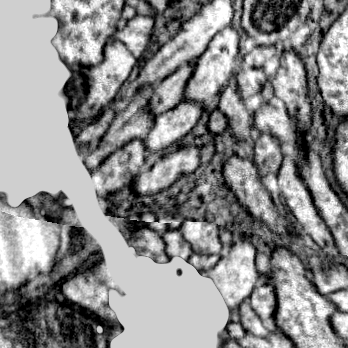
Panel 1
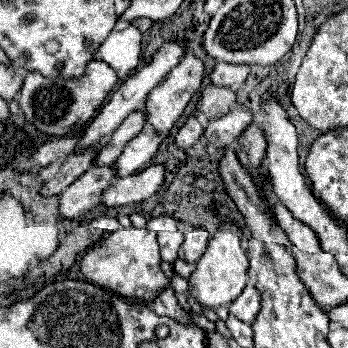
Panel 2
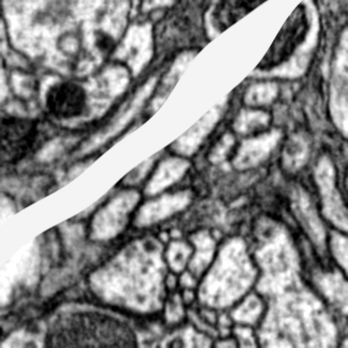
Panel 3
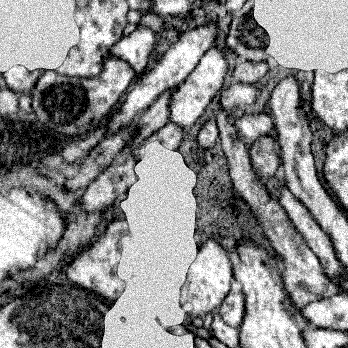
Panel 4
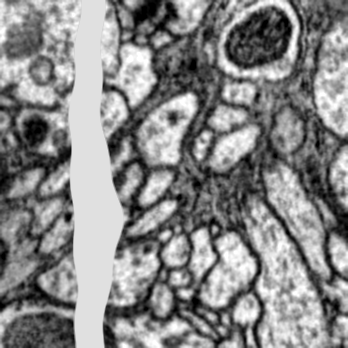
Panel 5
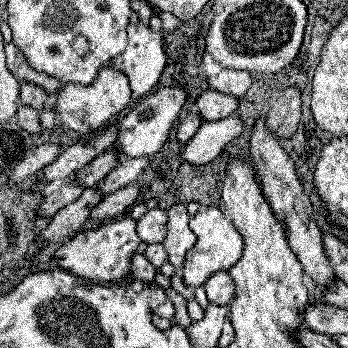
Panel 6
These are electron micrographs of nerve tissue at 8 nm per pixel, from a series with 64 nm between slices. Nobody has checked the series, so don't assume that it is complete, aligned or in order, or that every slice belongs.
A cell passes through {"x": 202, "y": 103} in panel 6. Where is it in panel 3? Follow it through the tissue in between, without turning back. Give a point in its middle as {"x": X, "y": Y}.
{"x": 248, "y": 121}

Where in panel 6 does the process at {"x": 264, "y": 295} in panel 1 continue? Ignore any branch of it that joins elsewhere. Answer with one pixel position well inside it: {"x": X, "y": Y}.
{"x": 221, "y": 290}

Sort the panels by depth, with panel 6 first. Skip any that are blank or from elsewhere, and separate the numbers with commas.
6, 5, 3, 2, 4, 1

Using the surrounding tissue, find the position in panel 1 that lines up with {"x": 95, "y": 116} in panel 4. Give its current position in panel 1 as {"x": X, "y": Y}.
{"x": 98, "y": 104}

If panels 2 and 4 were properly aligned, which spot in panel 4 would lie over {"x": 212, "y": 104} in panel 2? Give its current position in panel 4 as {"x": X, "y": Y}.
{"x": 228, "y": 104}

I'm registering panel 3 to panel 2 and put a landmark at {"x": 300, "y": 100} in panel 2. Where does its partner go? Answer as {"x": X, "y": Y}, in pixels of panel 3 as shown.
{"x": 337, "y": 114}

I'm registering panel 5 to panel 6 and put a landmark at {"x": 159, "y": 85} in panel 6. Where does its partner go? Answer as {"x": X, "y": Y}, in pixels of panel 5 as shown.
{"x": 158, "y": 104}

